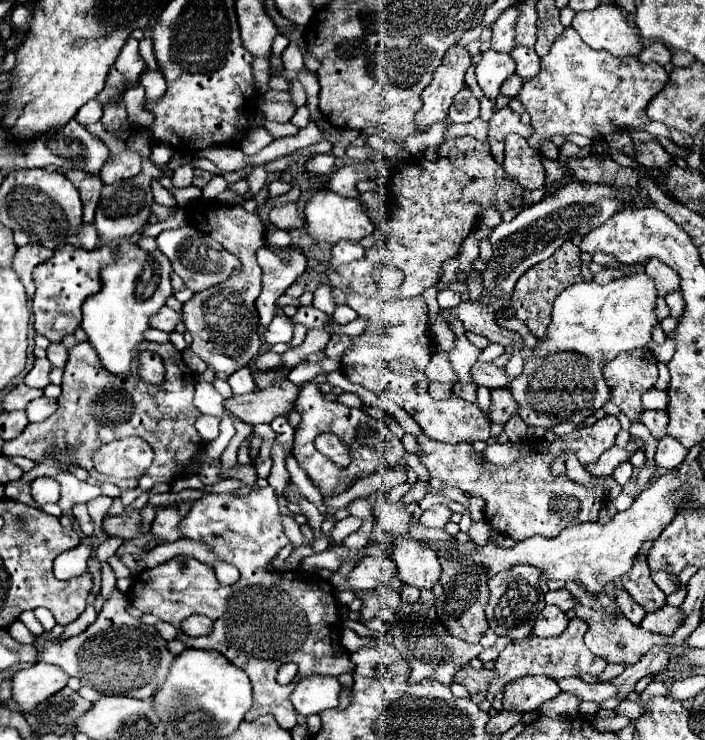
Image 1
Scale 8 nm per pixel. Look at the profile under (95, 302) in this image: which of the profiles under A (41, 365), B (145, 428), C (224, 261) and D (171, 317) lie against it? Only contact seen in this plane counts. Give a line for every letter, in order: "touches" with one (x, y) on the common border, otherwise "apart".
A: apart
B: touches (102, 364)
C: touches (167, 258)
D: touches (154, 314)

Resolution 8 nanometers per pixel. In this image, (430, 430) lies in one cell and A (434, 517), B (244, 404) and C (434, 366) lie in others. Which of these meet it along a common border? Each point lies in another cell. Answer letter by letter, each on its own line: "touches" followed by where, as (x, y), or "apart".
A: apart
B: touches (291, 380)
C: touches (428, 364)

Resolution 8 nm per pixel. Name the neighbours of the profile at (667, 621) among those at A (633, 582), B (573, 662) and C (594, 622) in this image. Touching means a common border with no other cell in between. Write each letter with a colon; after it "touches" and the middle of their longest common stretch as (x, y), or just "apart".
A: touches (656, 609)
B: apart
C: touches (653, 632)

